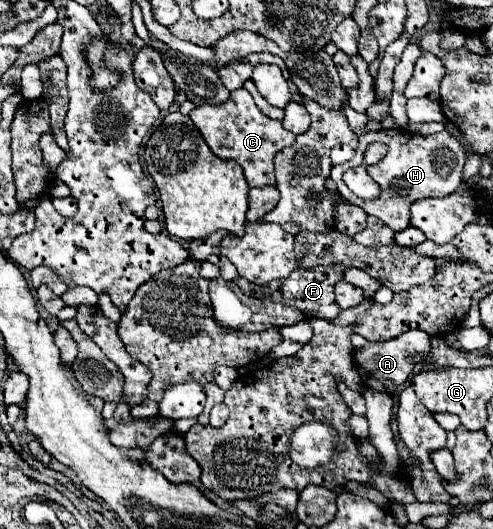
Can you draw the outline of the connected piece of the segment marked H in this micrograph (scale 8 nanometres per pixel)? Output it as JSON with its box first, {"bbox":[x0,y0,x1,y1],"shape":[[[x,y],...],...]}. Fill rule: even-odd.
{"bbox":[330,129,466,233],"shape":[[[382,129],[382,131],[360,135],[354,159],[344,163],[344,165],[334,165],[330,171],[330,177],[338,185],[338,191],[348,201],[356,203],[358,207],[364,209],[366,215],[374,215],[376,219],[384,221],[386,225],[390,225],[390,229],[394,229],[398,233],[398,231],[410,227],[410,205],[414,201],[428,199],[428,197],[446,197],[446,195],[458,191],[462,187],[464,161],[466,161],[466,151],[462,149],[462,145],[454,137],[448,135],[446,129],[442,133],[434,133],[434,135],[426,135],[426,137],[408,133],[404,129],[390,129],[390,131]],[[374,141],[388,145],[386,157],[380,163],[366,167],[366,171],[374,179],[374,183],[380,185],[380,197],[360,199],[346,187],[346,183],[342,181],[342,175],[350,167],[362,165],[362,155],[364,155],[366,145],[370,145]]]}

